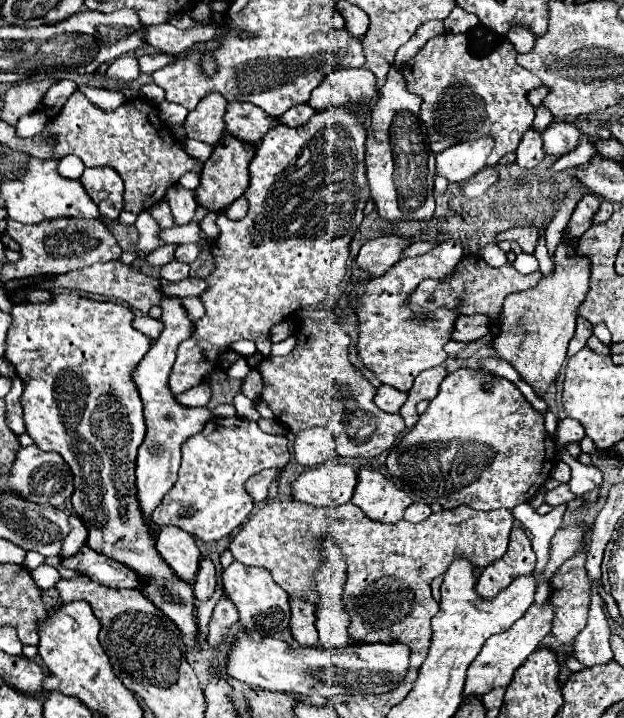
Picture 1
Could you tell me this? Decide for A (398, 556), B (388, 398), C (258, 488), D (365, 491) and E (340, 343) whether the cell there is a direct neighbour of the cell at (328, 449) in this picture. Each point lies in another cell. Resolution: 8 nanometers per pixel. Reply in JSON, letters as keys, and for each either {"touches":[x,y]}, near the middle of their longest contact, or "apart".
{"A":{"touches":[321,464]},"B":"apart","C":"apart","D":"apart","E":{"touches":[325,430]}}

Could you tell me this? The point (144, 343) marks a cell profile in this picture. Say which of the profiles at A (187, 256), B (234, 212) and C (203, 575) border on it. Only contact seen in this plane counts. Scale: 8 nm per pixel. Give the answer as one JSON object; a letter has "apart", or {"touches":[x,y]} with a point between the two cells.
{"A":"apart","B":"apart","C":{"touches":[194,594]}}

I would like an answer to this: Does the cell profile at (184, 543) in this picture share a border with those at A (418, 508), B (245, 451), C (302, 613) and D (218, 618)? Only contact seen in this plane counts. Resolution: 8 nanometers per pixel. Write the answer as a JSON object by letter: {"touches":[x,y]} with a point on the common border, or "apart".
{"A":"apart","B":{"touches":[180,529]},"C":"apart","D":"apart"}

